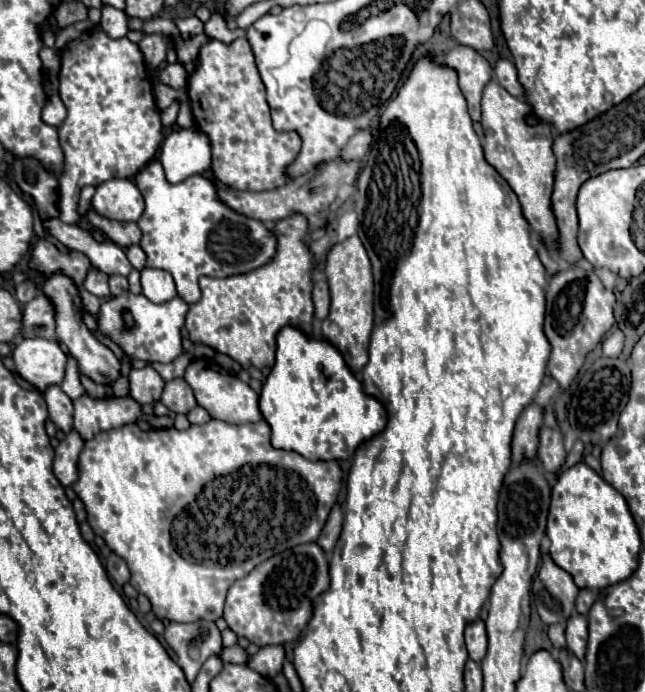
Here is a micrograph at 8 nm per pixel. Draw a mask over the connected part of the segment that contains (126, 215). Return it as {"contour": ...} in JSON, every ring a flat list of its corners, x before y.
{"contour":[[110,179,96,187,92,207,112,221,138,221,144,211,144,199,130,179]]}

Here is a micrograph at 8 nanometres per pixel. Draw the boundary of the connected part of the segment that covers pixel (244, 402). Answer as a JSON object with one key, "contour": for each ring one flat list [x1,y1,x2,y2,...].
{"contour":[[212,359,190,361,184,381,192,387,198,405,204,407,214,419,222,419,226,423,254,423,262,419,262,413,258,407,258,393,254,393,248,387,248,383,240,381,236,375,232,379,232,375]]}

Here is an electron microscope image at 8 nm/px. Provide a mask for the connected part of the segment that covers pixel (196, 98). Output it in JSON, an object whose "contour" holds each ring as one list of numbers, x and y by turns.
{"contour":[[238,37,232,43,222,43,216,39,204,43,198,53,198,65,194,73,188,77,186,91,192,105,196,129,210,139,212,173,220,183,236,191,270,191,290,181,290,177,286,177,286,169,290,167,290,161,298,157,302,139,294,131,278,133,274,129,270,121,266,89,262,89,262,79,258,77,258,69,254,65,254,53,250,53,250,43,246,41,246,37]]}

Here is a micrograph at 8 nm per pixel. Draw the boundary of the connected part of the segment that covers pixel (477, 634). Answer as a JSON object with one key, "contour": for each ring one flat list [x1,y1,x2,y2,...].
{"contour":[[476,621,472,625,466,627,466,647,468,647,468,655,472,661,480,663,482,657,486,655,486,645,488,645,488,637,486,637,486,627,482,621]]}

